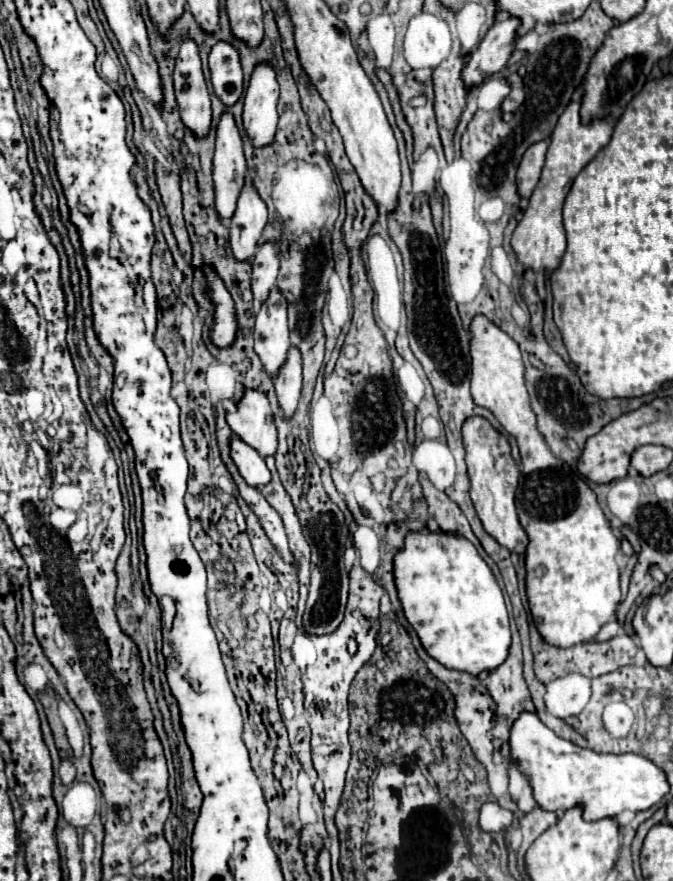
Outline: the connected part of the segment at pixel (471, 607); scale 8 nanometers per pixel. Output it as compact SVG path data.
M408 533L404 549L394 557L394 577L408 623L438 663L480 675L508 659L512 637L506 603L490 567L470 541L450 533Z

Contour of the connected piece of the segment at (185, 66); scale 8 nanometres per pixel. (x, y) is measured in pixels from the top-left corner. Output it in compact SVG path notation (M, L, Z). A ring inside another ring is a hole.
M192 39L180 43L174 67L174 89L184 125L196 135L206 135L212 121L210 93L202 71L200 49Z

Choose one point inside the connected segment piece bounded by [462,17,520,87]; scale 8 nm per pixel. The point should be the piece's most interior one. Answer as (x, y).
(492, 56)

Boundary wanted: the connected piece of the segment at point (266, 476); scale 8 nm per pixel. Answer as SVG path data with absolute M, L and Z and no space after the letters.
M234 437L230 443L230 455L240 471L240 475L246 479L246 483L250 487L264 487L270 483L272 473L266 467L264 459L260 457L260 453L256 449L252 449L250 445L246 445L240 437Z

